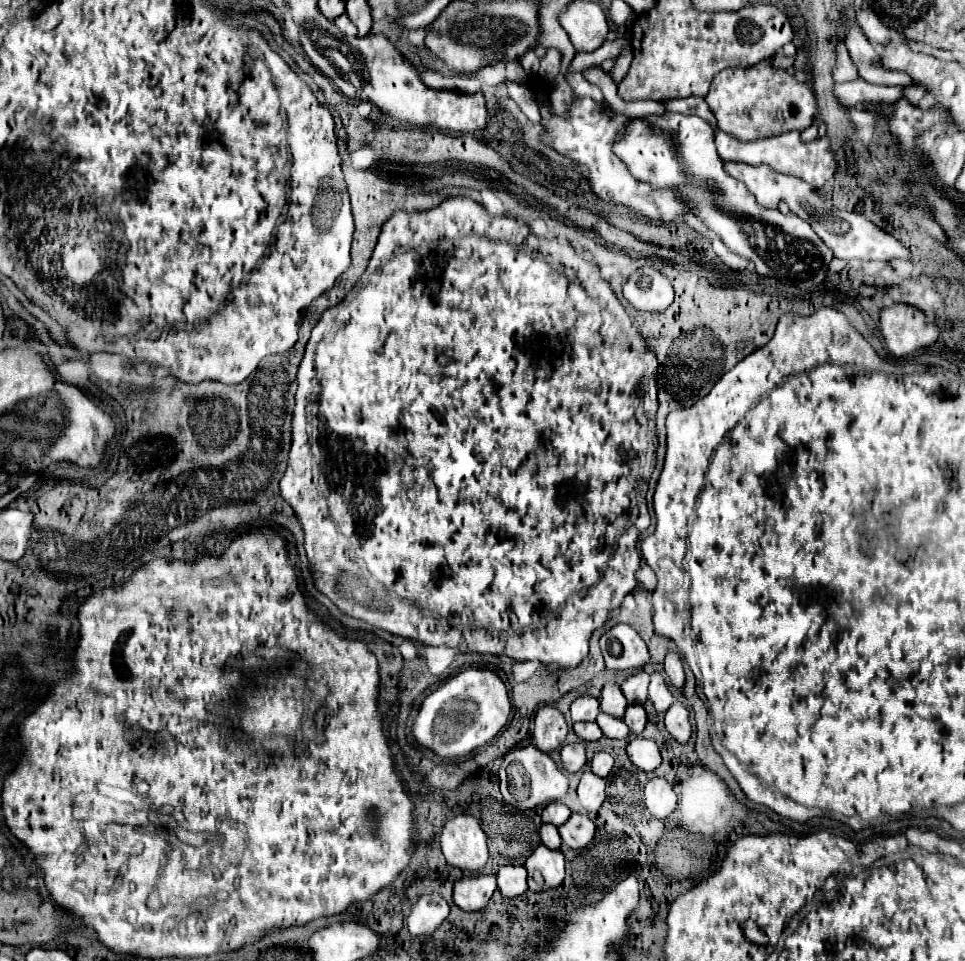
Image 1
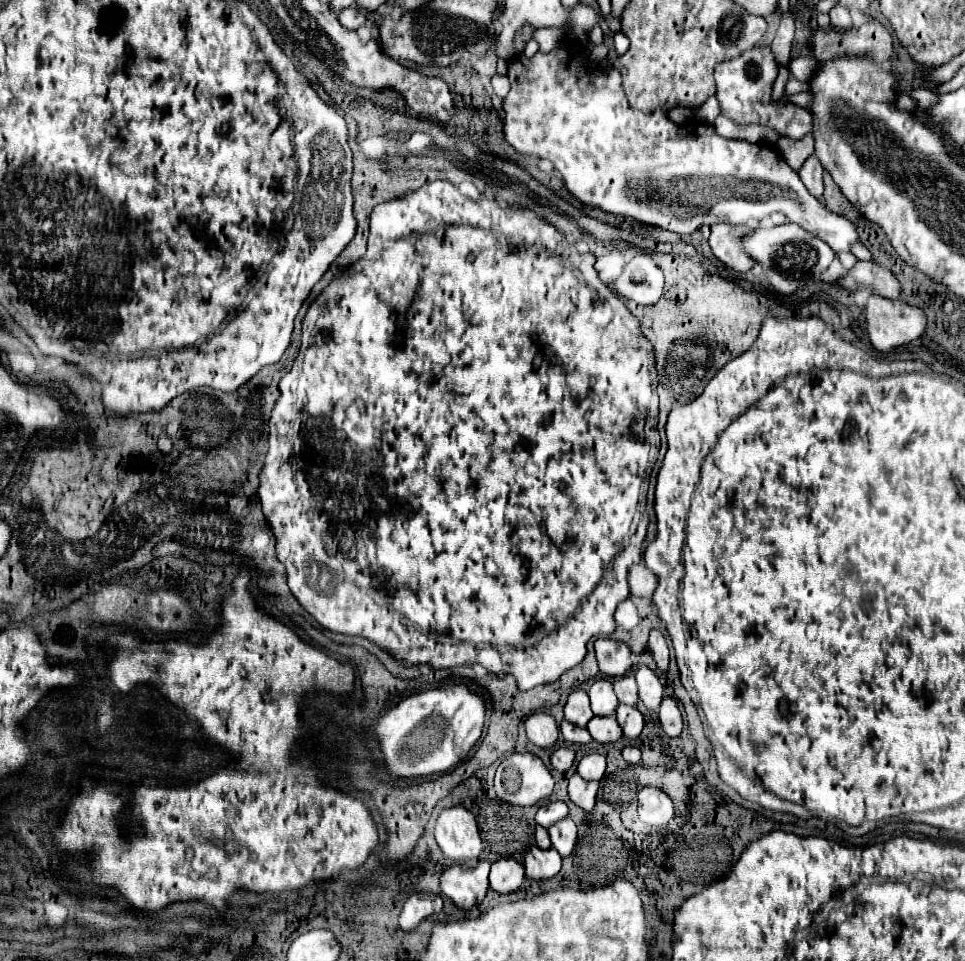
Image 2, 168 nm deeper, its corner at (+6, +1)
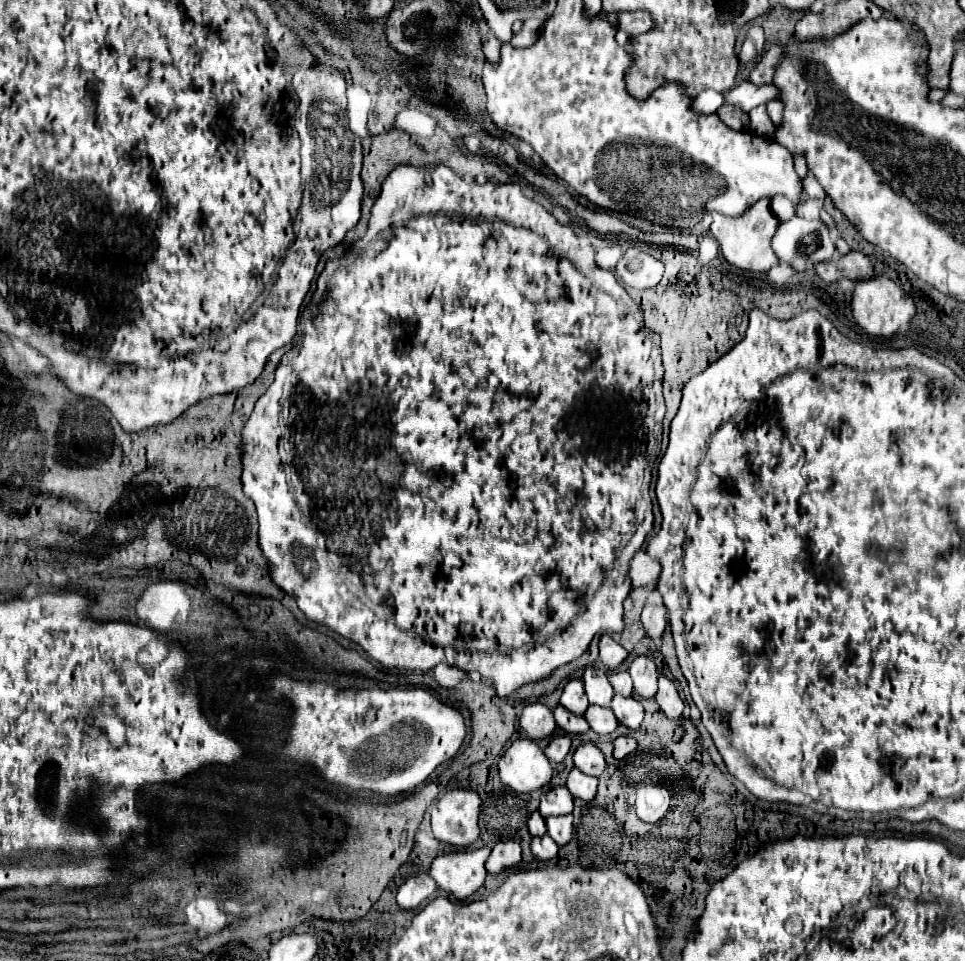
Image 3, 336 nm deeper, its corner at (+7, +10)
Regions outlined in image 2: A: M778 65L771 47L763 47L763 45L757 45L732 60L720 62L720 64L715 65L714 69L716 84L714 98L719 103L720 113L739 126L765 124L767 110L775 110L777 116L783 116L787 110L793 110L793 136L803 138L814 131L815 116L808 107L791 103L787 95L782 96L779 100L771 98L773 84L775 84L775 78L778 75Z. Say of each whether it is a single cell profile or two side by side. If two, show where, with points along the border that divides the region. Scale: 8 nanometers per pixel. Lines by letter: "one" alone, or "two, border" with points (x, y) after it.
A: one

